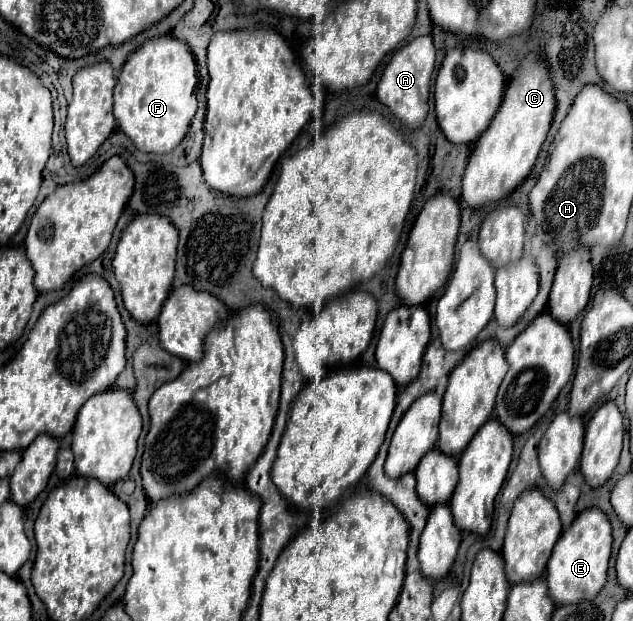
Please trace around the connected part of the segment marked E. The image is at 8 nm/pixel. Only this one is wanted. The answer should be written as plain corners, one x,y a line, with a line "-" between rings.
597,507
579,513
577,519
573,521
573,525
561,533
561,539
557,541
553,555
547,563
545,579
549,585
551,599
557,605
593,601
607,581
611,545
613,545
611,523
605,517
605,513

